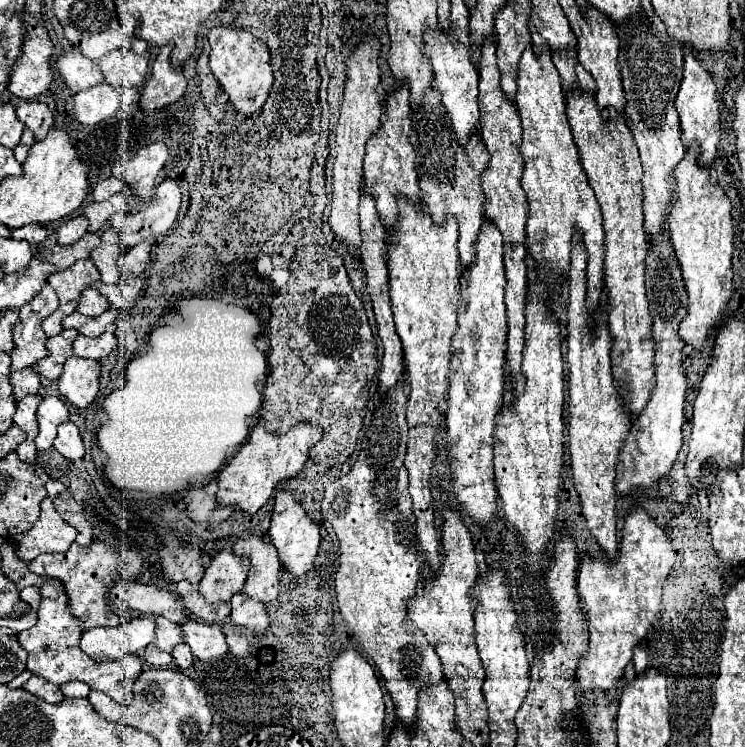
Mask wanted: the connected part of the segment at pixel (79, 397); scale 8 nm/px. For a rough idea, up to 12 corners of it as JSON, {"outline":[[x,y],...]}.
{"outline":[[69,357],[59,393],[87,407],[99,391],[99,361]]}

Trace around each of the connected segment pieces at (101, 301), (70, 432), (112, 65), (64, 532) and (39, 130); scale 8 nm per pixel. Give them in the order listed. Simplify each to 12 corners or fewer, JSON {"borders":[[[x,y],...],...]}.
{"borders":[[[97,285],[81,293],[79,313],[97,317],[109,309]],[[71,421],[59,425],[55,449],[69,461],[81,459],[85,447]],[[113,51],[99,61],[111,85],[141,87],[149,53]],[[49,497],[35,529],[11,543],[25,563],[45,551],[67,551],[77,531]],[[23,101],[17,117],[41,141],[53,125],[47,103]]]}

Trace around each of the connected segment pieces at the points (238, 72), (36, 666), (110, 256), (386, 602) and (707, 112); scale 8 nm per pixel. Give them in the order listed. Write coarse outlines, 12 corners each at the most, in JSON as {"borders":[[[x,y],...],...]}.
{"borders":[[[209,29],[209,65],[233,109],[259,113],[273,87],[269,47]],[[41,585],[37,625],[17,633],[27,669],[83,681],[129,705],[137,655],[95,661],[79,647],[67,595]],[[107,231],[91,259],[101,281],[119,281],[117,259],[121,245],[117,235]],[[405,383],[325,489],[341,615],[411,731],[435,649],[407,617],[419,551]],[[685,47],[675,97],[685,149],[699,165],[719,153],[721,121],[711,75]]]}

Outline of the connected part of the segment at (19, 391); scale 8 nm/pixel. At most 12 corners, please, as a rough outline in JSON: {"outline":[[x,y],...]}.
{"outline":[[33,367],[11,373],[13,397],[21,401],[27,395],[41,395],[39,373]]}

